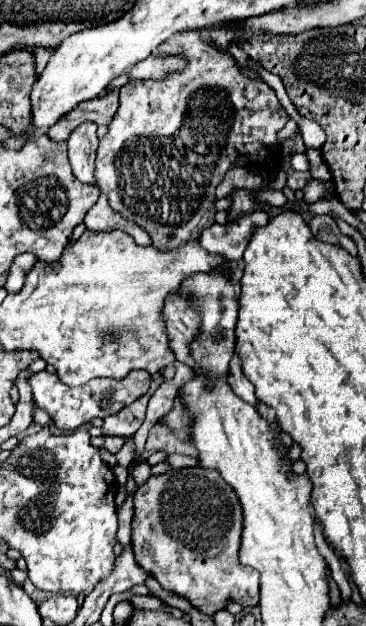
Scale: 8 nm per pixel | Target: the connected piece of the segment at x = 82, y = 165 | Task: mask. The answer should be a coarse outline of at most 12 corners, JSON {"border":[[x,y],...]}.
{"border":[[96,125],[68,139],[68,159],[78,181],[96,185]]}

